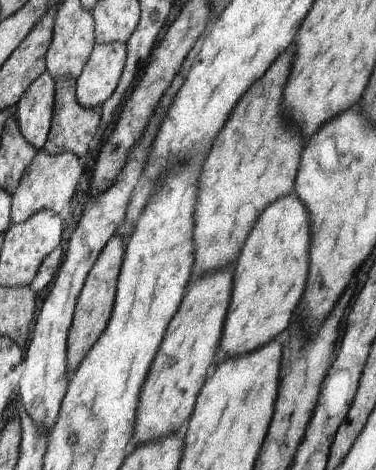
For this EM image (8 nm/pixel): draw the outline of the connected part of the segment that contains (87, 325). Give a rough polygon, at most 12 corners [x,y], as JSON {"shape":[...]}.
{"shape":[[112,236],[76,301],[68,331],[71,374],[106,330],[124,242]]}

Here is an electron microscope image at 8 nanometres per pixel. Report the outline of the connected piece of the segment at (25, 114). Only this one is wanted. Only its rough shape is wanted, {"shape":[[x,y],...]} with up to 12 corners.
{"shape":[[48,71],[16,103],[22,136],[44,149],[54,112]]}

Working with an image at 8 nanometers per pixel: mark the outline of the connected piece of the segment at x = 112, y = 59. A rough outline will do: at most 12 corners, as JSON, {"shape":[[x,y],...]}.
{"shape":[[95,43],[76,79],[76,100],[100,108],[115,91],[124,43]]}

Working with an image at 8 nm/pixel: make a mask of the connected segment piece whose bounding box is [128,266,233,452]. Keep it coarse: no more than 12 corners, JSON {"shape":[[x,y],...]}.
{"shape":[[233,266],[207,273],[167,326],[129,452],[174,435],[219,357]]}

